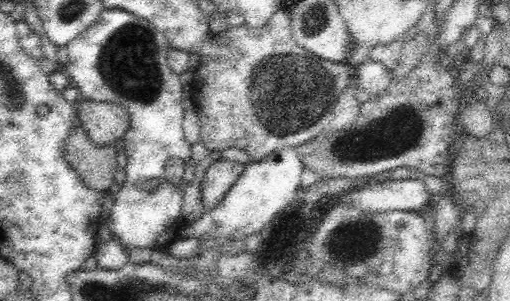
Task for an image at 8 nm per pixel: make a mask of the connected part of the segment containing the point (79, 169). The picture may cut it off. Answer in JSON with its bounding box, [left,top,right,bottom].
[63,123,117,192]

